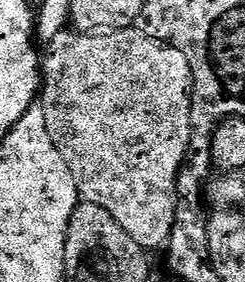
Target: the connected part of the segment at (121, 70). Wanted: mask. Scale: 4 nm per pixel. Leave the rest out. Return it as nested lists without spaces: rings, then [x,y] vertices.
[[[134,27],[96,33],[65,31],[56,35],[44,49],[44,90],[40,95],[40,106],[52,139],[63,155],[65,162],[68,163],[68,167],[71,168],[72,176],[78,188],[79,198],[83,202],[86,201],[104,207],[116,219],[116,222],[120,223],[120,226],[124,227],[124,230],[132,235],[132,239],[147,251],[158,248],[161,250],[167,244],[173,221],[176,219],[177,203],[179,201],[177,191],[178,172],[186,158],[186,147],[190,139],[187,85],[188,81],[184,76],[182,52],[176,47],[165,45],[163,41],[152,39],[146,32],[139,31]]]

